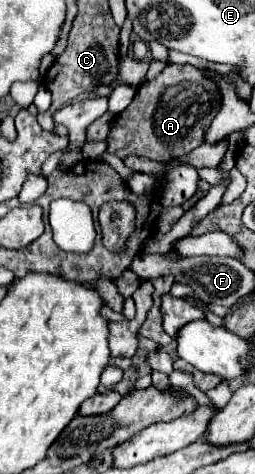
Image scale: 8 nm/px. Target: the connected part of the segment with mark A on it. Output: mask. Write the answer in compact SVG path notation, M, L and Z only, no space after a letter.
M168 64L160 76L154 80L144 82L138 90L130 106L120 112L112 120L112 130L108 136L108 152L114 152L118 158L126 158L130 154L144 156L150 160L160 160L160 162L170 162L174 158L180 158L194 150L196 146L202 144L202 136L212 122L212 116L220 110L220 92L216 84L212 84L198 68L190 64Z

